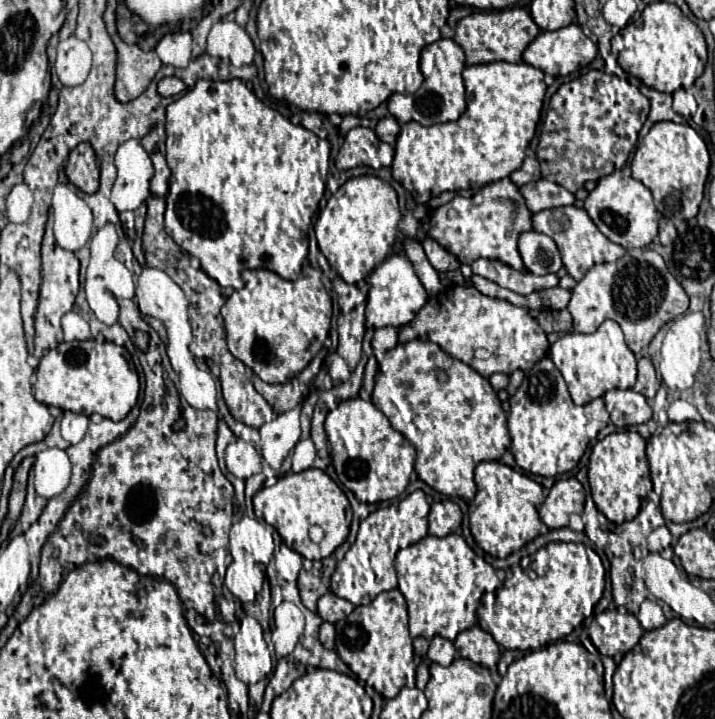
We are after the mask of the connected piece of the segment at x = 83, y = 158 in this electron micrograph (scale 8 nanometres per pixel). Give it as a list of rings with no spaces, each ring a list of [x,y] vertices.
[[[82,142],[74,150],[70,150],[68,164],[66,164],[66,176],[70,184],[80,188],[86,194],[94,194],[98,190],[98,178],[100,168],[96,162],[96,154],[90,144]]]

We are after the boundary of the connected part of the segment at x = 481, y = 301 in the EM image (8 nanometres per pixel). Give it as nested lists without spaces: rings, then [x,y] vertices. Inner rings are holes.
[[[446,286],[442,294],[430,296],[416,312],[416,318],[398,328],[398,344],[416,338],[436,342],[448,356],[472,366],[484,378],[496,372],[510,376],[514,370],[532,368],[540,358],[548,356],[550,348],[546,332],[530,316],[528,308],[484,296],[474,286]]]

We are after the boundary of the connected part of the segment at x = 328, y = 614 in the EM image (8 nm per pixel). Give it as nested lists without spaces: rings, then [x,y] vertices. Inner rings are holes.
[[[326,592],[320,600],[318,600],[318,616],[326,622],[338,622],[342,618],[346,618],[350,612],[354,610],[354,604],[344,600],[344,598],[338,598],[336,594],[332,592]]]

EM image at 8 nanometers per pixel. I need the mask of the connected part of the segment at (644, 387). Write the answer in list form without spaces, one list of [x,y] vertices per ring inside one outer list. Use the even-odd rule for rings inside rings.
[[[640,358],[638,360],[638,380],[634,384],[634,390],[644,394],[646,398],[654,398],[656,390],[658,390],[658,378],[656,378],[656,370],[650,362],[650,358]]]

